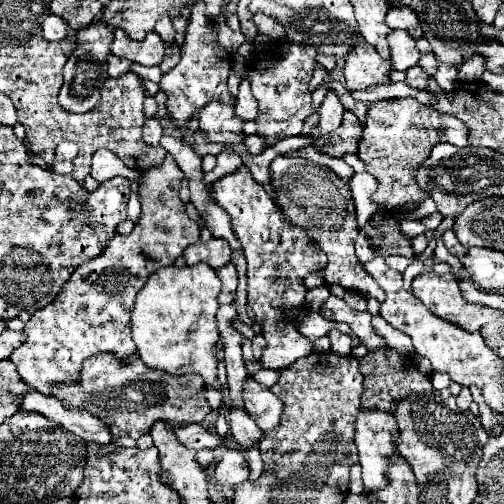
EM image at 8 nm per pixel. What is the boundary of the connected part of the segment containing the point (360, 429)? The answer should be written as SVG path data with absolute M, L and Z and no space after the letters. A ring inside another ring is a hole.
M359 409L357 421L355 421L355 445L359 449L359 459L363 467L363 483L365 489L383 489L387 485L387 457L391 453L397 453L395 447L395 437L397 437L397 421L391 413L379 411L379 409Z

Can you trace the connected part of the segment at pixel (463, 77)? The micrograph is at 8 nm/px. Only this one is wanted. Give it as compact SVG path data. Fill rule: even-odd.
M477 53L459 69L458 81L459 83L471 83L480 80L484 71L484 58L480 53Z

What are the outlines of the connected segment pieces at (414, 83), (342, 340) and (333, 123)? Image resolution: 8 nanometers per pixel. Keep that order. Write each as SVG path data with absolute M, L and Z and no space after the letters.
M415 65L415 67L407 69L407 79L405 79L405 83L407 83L409 87L413 87L413 89L425 89L425 87L427 87L427 73L425 73L419 65Z
M331 331L329 339L331 339L331 351L333 353L349 355L349 349L351 349L351 337L349 335L343 335L339 331Z
M329 91L327 97L323 99L321 107L319 107L319 127L321 127L323 131L333 131L333 129L337 129L337 127L341 125L343 111L345 111L345 109L343 109L339 97L337 97L333 91Z

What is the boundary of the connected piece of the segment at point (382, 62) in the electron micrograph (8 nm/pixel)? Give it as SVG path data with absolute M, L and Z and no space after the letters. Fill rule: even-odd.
M357 43L345 57L343 75L347 89L367 89L371 85L391 83L389 73L389 61L367 43Z

